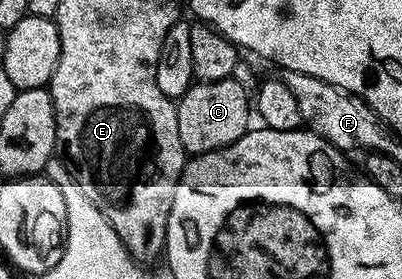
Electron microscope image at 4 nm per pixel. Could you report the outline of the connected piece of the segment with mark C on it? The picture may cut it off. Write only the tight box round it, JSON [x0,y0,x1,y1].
[177,77,251,155]

